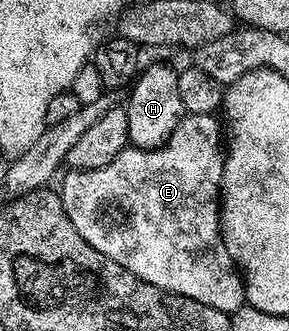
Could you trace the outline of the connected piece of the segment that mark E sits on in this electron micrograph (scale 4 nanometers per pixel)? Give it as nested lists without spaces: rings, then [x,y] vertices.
[[[185,114],[180,124],[174,129],[174,133],[160,147],[152,147],[149,151],[144,151],[140,147],[127,146],[122,153],[118,153],[118,157],[114,157],[114,161],[110,161],[110,165],[102,165],[98,169],[79,169],[69,170],[69,175],[61,181],[58,186],[58,194],[62,205],[66,209],[66,217],[70,217],[70,221],[74,225],[74,229],[78,229],[78,233],[82,233],[82,237],[90,245],[94,245],[94,249],[98,249],[98,253],[105,259],[113,259],[118,261],[118,265],[122,265],[130,273],[134,273],[142,281],[146,281],[150,285],[154,285],[163,291],[169,291],[175,295],[182,297],[190,297],[190,301],[198,301],[202,305],[210,305],[210,309],[218,309],[219,311],[227,311],[229,313],[245,306],[244,297],[244,280],[239,271],[236,269],[235,261],[230,257],[230,253],[226,249],[224,239],[220,236],[220,213],[218,210],[218,200],[220,198],[220,182],[222,181],[222,173],[224,172],[225,152],[222,150],[222,135],[216,132],[215,114],[211,115],[190,115]]]

